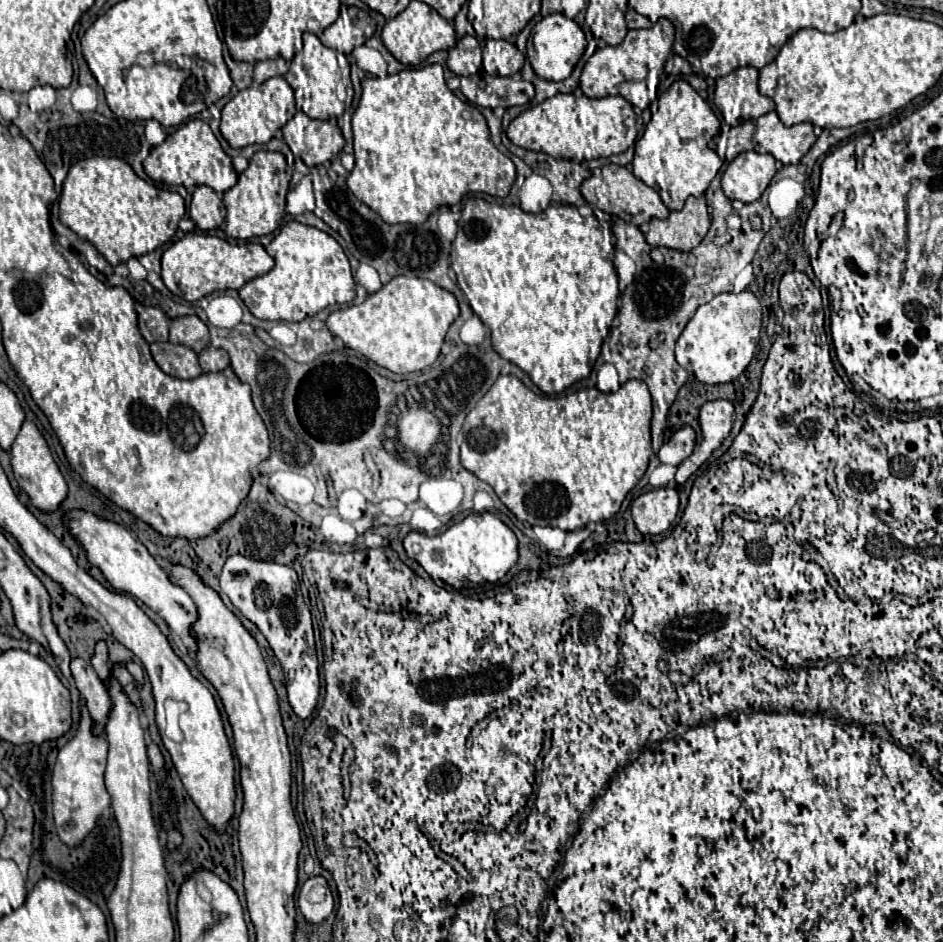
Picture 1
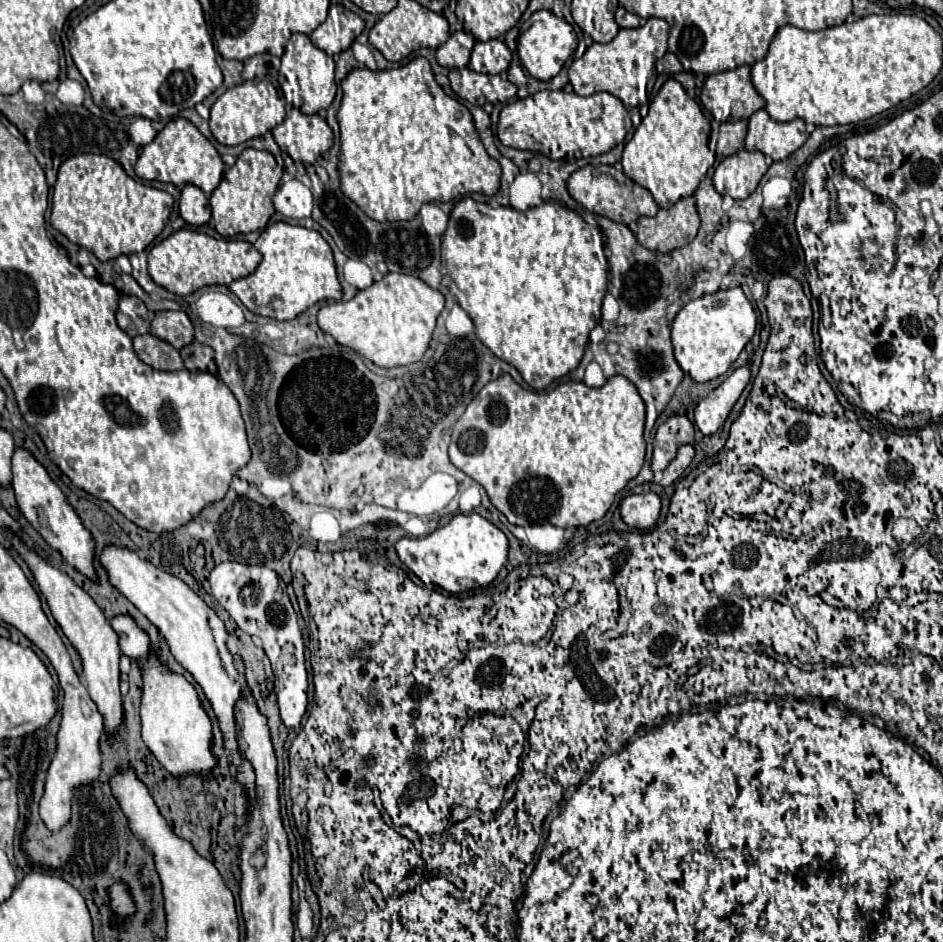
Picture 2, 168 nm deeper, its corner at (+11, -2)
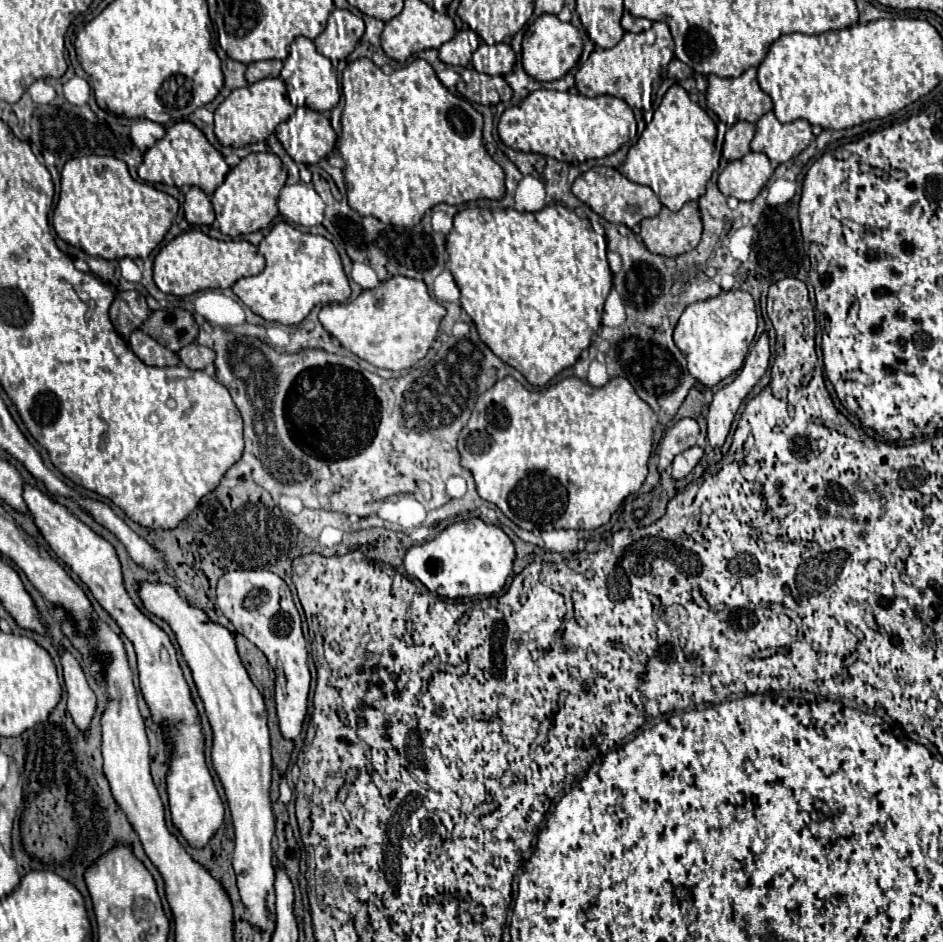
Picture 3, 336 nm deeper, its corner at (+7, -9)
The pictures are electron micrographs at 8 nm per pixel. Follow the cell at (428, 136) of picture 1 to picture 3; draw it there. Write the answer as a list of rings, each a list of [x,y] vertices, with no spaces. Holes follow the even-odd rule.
[[[366,58],[354,60],[344,70],[342,92],[346,104],[342,110],[340,154],[346,162],[348,204],[360,216],[374,216],[384,224],[412,226],[418,224],[430,208],[442,202],[458,206],[476,198],[498,200],[504,196],[504,170],[484,148],[482,116],[466,98],[448,92],[426,60],[416,58],[392,74],[384,74]]]

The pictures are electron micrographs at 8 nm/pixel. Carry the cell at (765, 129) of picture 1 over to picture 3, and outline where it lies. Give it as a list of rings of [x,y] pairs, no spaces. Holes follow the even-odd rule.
[[[768,112],[756,122],[756,134],[750,148],[782,164],[796,158],[812,140],[812,126],[806,120],[782,124],[772,112]]]

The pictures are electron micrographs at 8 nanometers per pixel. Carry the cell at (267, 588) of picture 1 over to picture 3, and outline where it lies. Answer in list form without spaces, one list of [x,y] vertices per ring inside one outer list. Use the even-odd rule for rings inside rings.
[[[232,570],[218,580],[218,606],[232,626],[256,644],[276,672],[276,710],[280,732],[284,738],[294,740],[302,732],[308,712],[310,670],[306,640],[300,628],[300,614],[292,602],[286,582],[268,570]]]

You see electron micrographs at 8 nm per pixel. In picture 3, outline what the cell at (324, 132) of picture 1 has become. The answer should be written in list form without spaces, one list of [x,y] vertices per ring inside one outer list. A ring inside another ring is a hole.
[[[298,108],[292,118],[280,123],[276,128],[276,137],[296,164],[318,164],[322,158],[332,156],[336,144],[336,132],[332,130],[330,120],[310,108]]]

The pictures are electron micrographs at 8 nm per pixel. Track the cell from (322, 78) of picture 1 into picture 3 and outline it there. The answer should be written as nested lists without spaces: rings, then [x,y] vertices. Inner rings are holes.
[[[298,36],[292,42],[290,54],[284,60],[280,77],[286,85],[288,98],[295,107],[303,107],[305,98],[305,105],[312,108],[314,112],[328,112],[340,100],[339,81],[331,61],[314,48],[312,40],[304,36]]]

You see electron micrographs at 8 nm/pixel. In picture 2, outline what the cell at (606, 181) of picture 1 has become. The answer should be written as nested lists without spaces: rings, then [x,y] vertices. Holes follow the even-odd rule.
[[[586,165],[578,171],[574,171],[568,179],[568,191],[588,211],[594,211],[598,215],[604,215],[612,221],[626,223],[626,225],[632,221],[638,221],[638,217],[642,217],[642,215],[652,217],[658,211],[658,205],[656,205],[652,193],[646,187],[640,187],[638,183],[628,179],[614,165]]]

